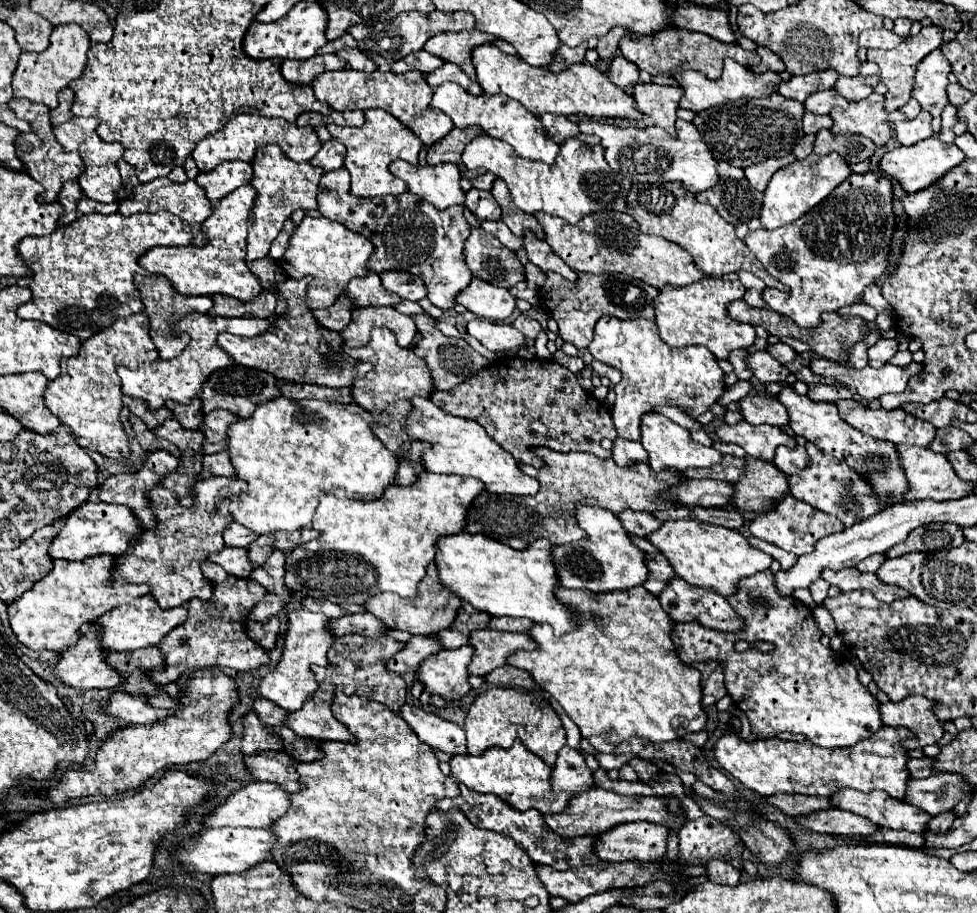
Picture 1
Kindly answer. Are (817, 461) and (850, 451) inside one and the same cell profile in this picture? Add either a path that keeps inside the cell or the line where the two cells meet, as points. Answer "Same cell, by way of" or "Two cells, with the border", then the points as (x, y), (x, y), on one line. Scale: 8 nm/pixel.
Two cells, with the border (813, 442), (816, 446), (820, 447), (820, 450), (833, 454), (835, 459), (847, 462), (848, 466), (851, 466), (852, 470), (855, 471)

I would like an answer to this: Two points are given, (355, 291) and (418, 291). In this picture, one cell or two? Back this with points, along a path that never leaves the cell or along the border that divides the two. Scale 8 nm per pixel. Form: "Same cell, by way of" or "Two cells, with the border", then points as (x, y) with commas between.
Two cells, with the border (379, 274), (383, 287), (387, 289), (387, 291), (391, 291), (392, 294), (398, 295), (402, 300)

